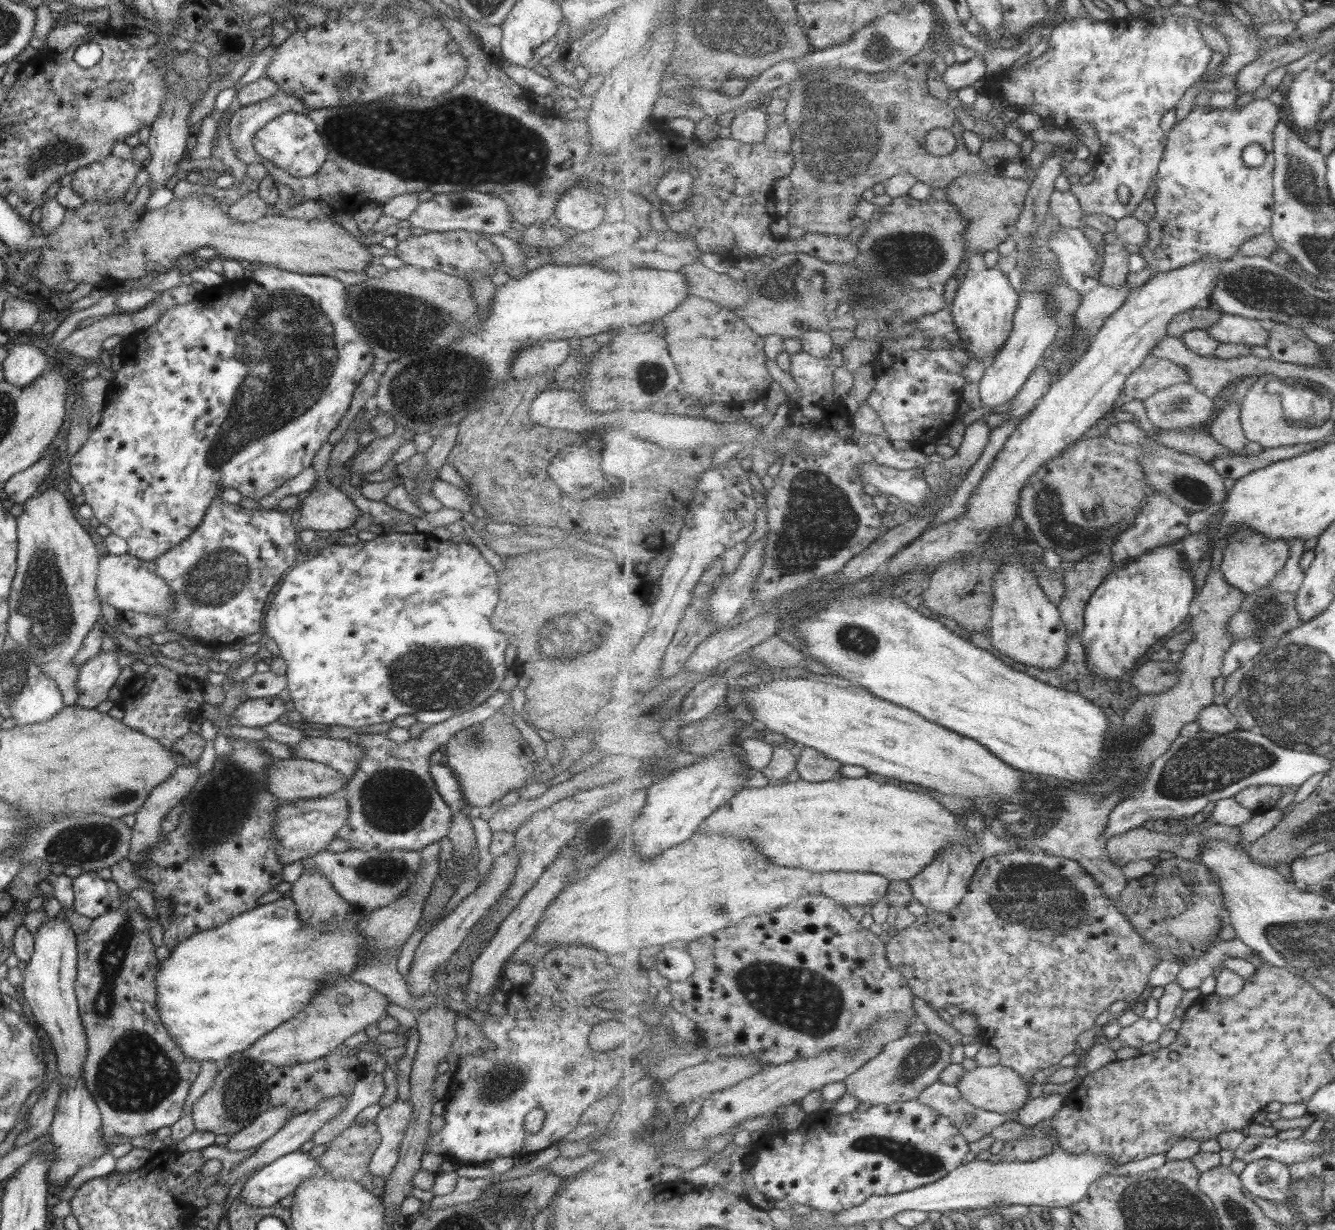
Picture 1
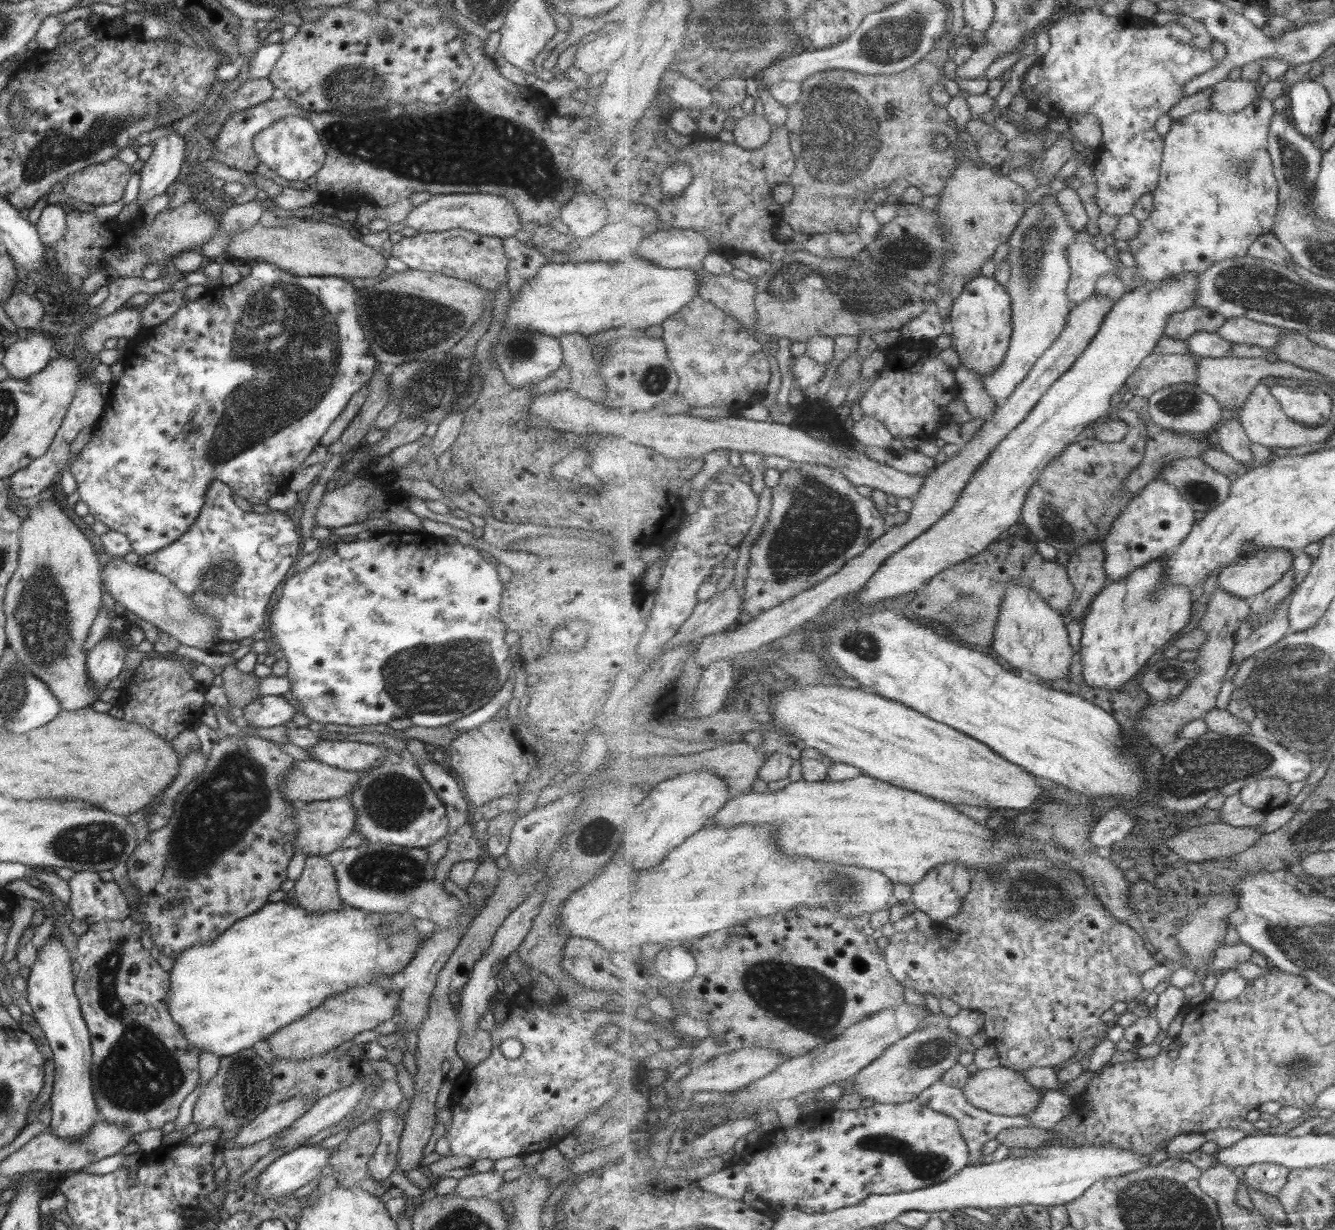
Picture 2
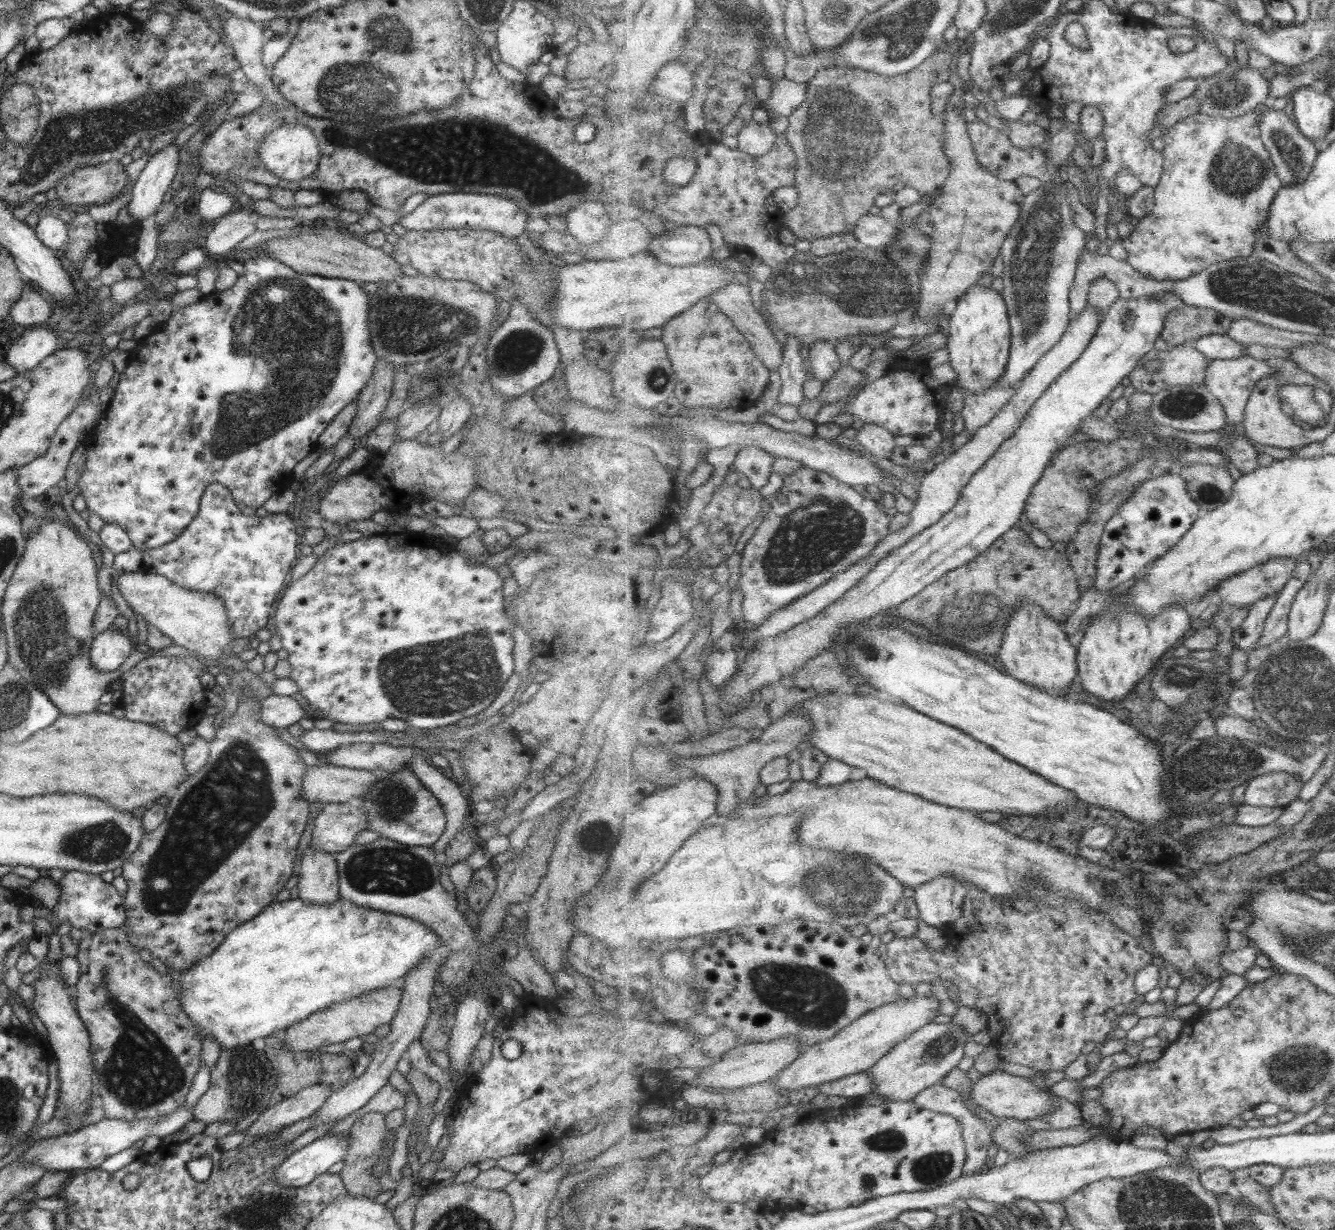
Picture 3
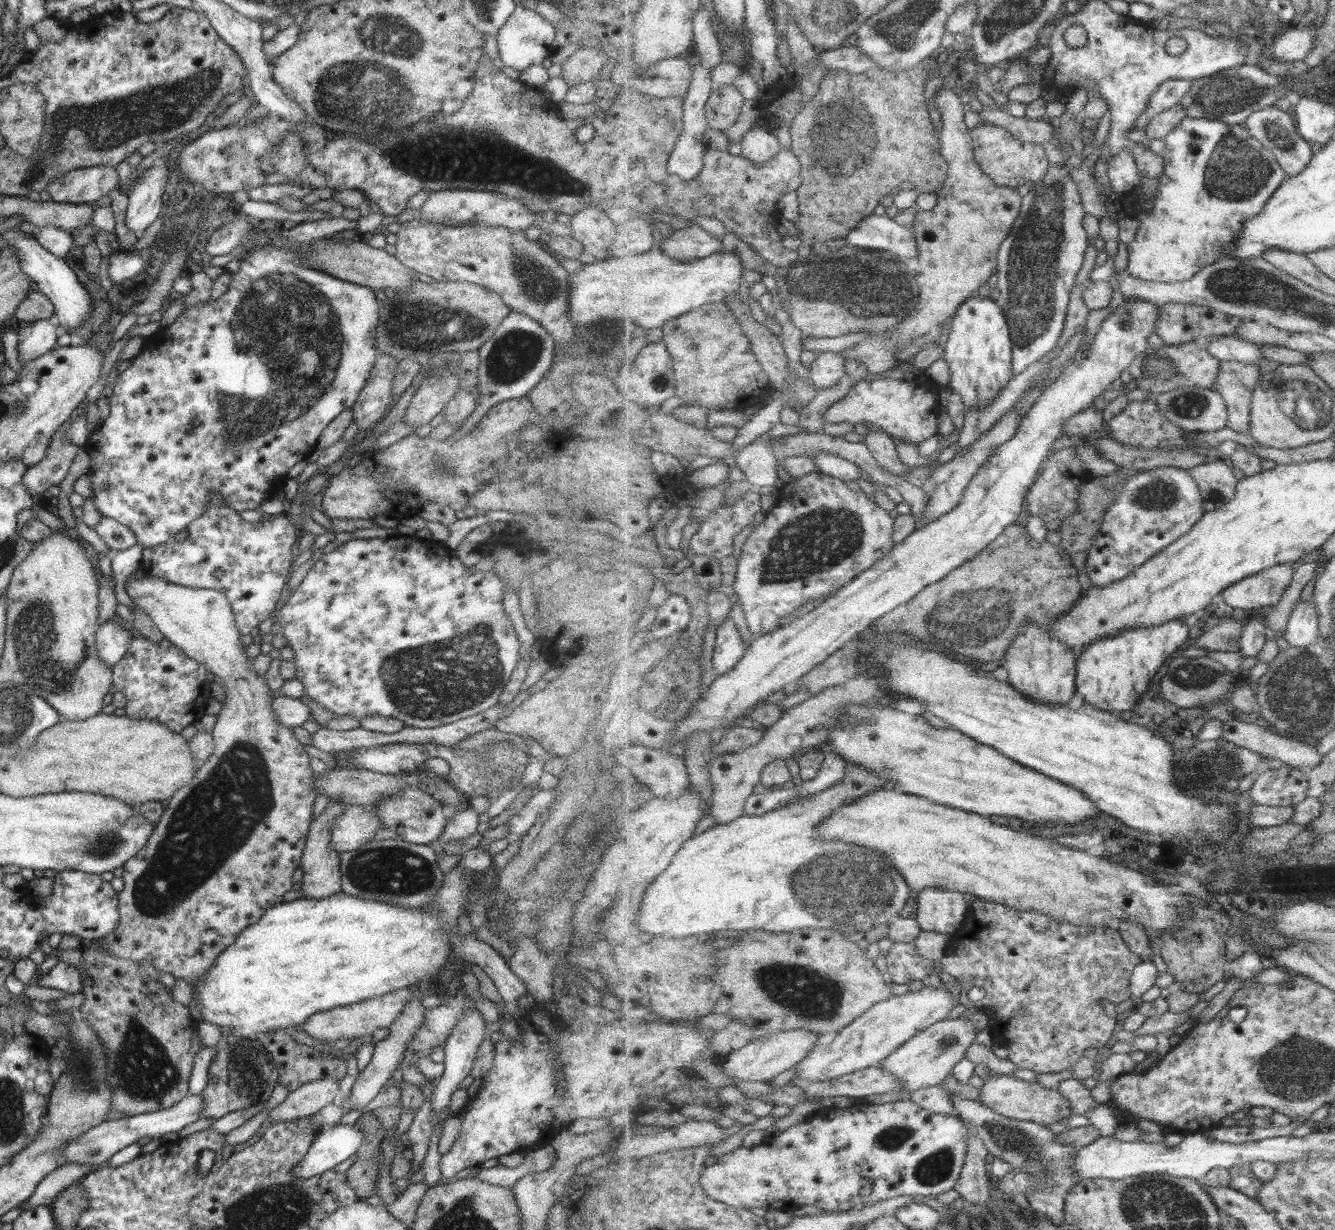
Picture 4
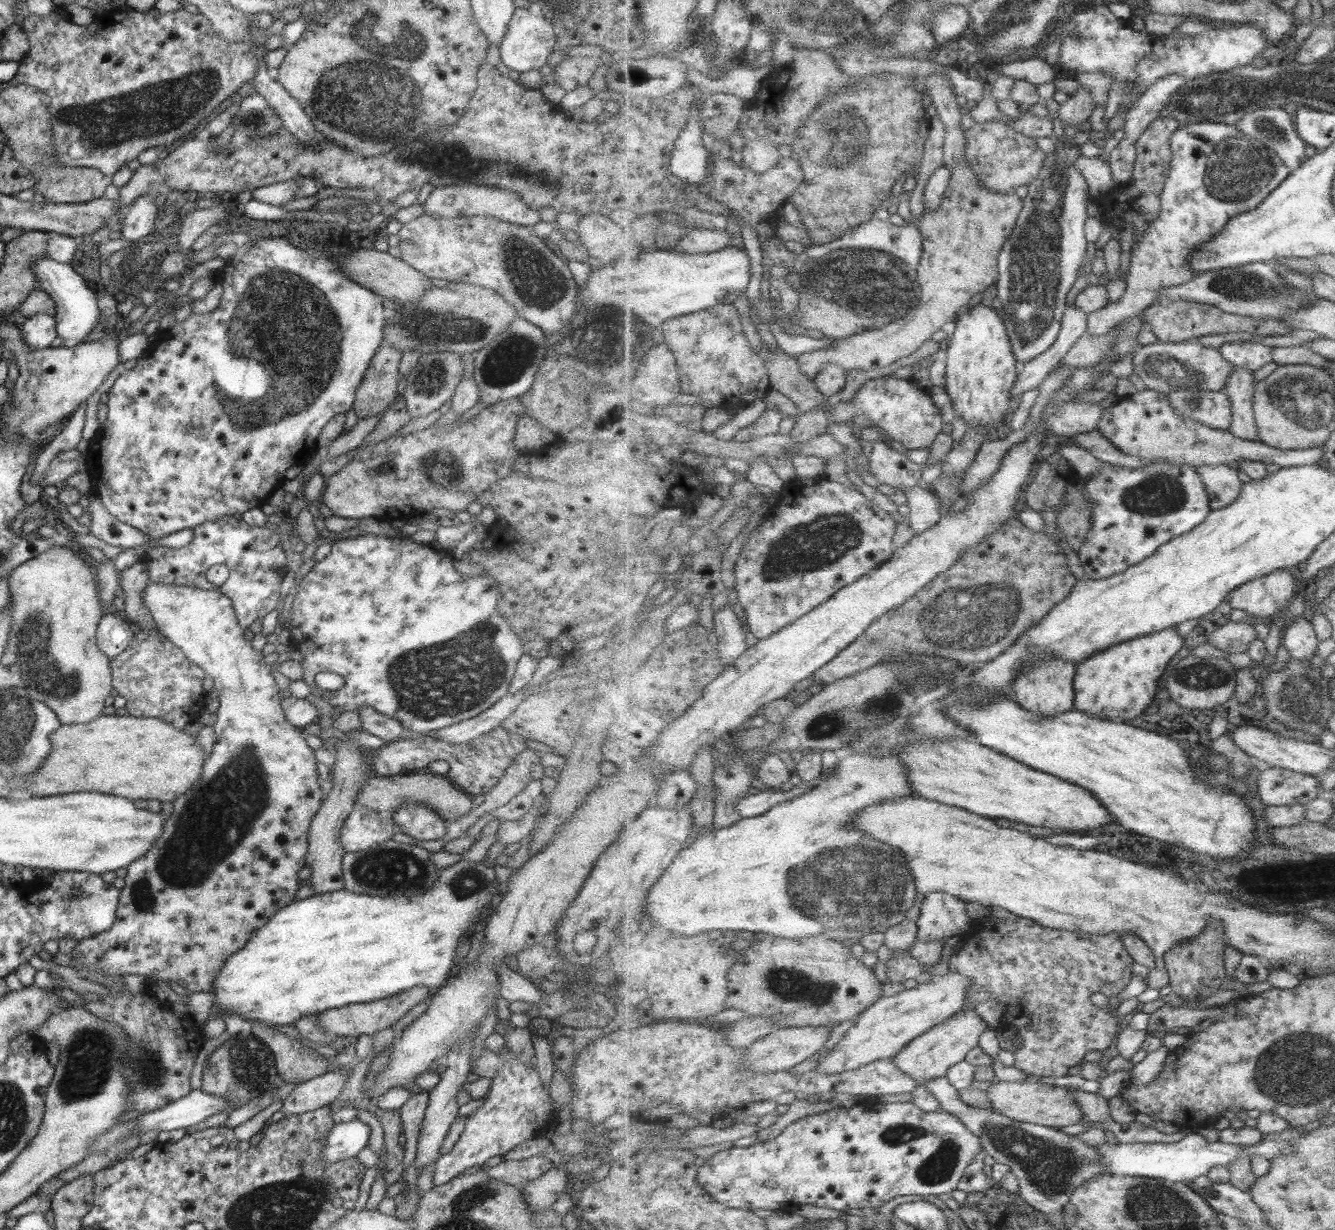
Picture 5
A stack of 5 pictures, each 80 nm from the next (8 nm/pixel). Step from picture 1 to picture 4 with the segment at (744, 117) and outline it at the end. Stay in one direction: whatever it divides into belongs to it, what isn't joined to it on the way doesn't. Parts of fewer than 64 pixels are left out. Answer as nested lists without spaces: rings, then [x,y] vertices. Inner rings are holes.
[[[765,126],[751,128],[740,142],[742,156],[753,161],[757,165],[763,165],[771,161],[771,158],[779,154],[781,146],[774,133],[769,132]]]

